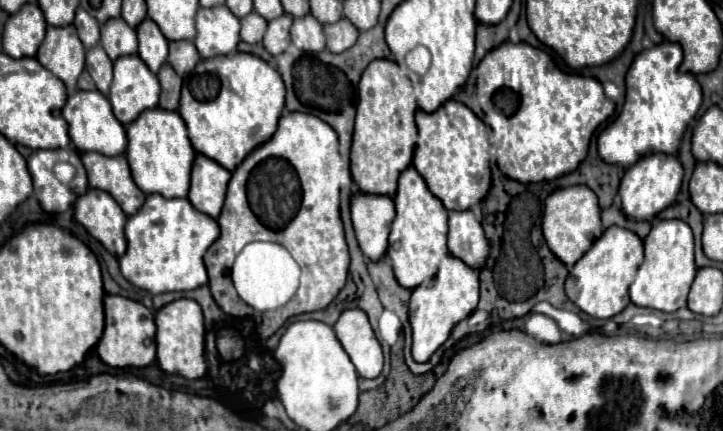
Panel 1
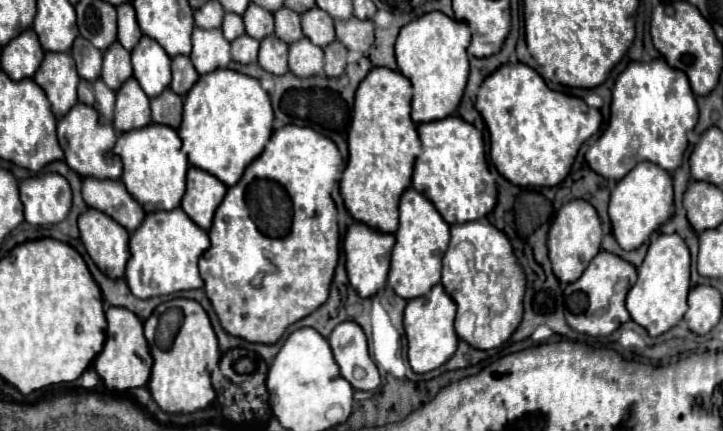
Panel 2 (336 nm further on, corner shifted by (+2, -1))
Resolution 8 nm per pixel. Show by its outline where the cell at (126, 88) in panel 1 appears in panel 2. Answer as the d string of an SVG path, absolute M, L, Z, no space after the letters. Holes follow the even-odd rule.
M130 77L118 91L116 91L116 113L114 113L114 127L118 133L146 127L150 123L150 105L148 97L138 85L134 77Z

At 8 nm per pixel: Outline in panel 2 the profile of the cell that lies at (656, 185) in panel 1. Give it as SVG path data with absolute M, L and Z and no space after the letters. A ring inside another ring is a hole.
M650 161L638 163L624 179L620 179L610 195L608 215L612 221L612 235L624 251L634 251L644 245L654 231L658 231L674 213L672 178L664 169Z

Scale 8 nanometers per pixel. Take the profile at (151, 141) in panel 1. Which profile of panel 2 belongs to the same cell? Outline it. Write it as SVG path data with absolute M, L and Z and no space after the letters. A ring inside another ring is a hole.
M150 123L142 129L126 131L118 137L114 151L124 163L122 183L140 205L146 205L150 209L156 207L158 211L170 211L180 205L186 191L188 159L182 153L182 141L174 129L168 125Z

